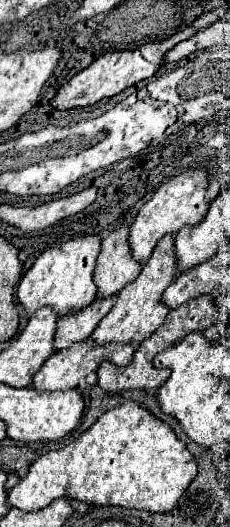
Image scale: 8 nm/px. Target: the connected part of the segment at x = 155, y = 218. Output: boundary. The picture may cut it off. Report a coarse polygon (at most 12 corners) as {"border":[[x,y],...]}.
{"border":[[208,174],[164,182],[130,226],[132,258],[146,264],[160,238],[206,214]]}

